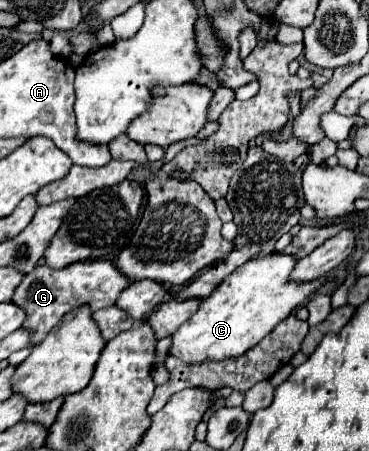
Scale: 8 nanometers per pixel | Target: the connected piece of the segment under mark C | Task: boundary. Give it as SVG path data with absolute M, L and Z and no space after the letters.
M284 253L264 255L238 267L232 275L220 283L220 287L206 299L202 299L198 311L186 321L172 341L172 355L180 355L186 363L200 363L204 359L228 359L246 353L258 345L280 321L284 321L306 297L316 293L324 283L326 275L312 283L292 283L290 275L296 269L298 259Z

